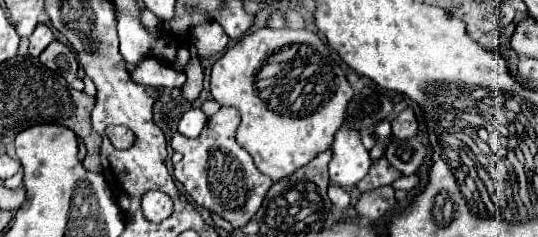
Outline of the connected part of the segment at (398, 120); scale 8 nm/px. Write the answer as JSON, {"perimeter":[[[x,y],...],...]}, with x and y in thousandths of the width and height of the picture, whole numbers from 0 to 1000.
{"perimeter":[[[753,456],[749,473],[742,473],[730,515],[730,574],[734,582],[764,582],[779,557],[779,523],[775,523],[775,489],[768,473],[768,456]]]}

